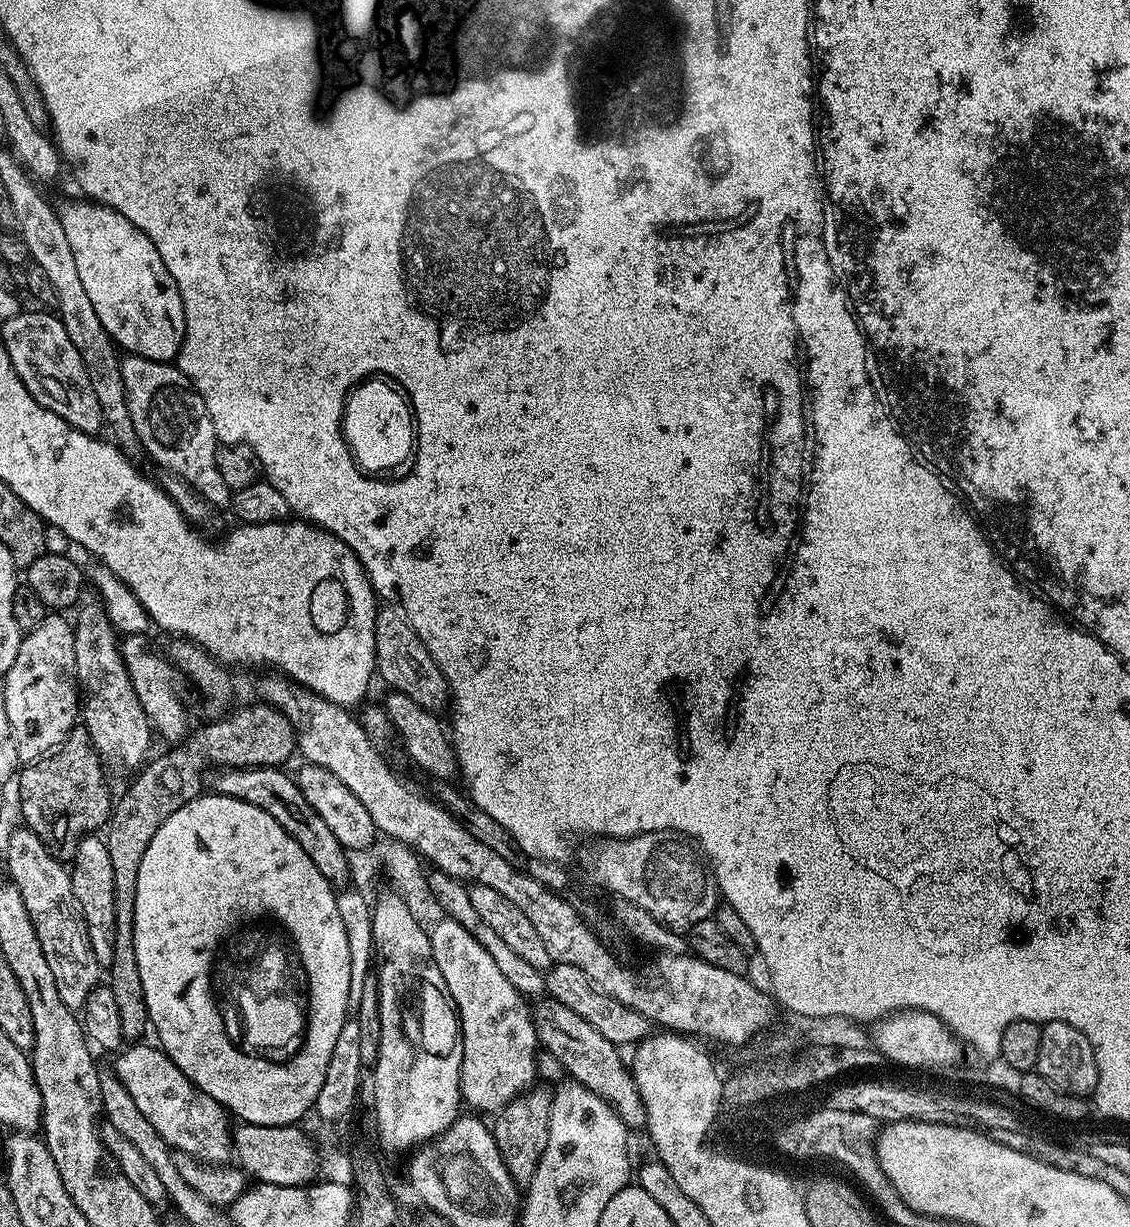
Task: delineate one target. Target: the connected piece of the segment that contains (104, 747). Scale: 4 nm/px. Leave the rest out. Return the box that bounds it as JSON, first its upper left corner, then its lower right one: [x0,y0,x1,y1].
[70,602,154,773]

